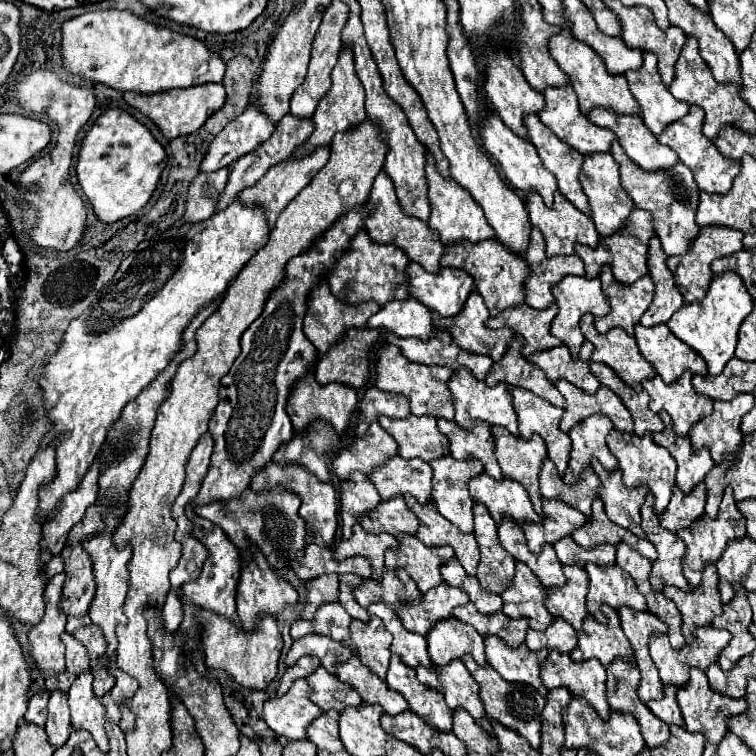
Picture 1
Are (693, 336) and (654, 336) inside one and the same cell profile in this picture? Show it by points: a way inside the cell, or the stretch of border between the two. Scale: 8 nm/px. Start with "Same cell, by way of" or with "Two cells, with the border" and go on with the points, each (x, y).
Two cells, with the border (667, 324), (673, 335), (683, 341), (684, 344), (687, 344), (688, 348), (692, 349), (692, 352), (698, 353), (704, 359), (704, 362)

